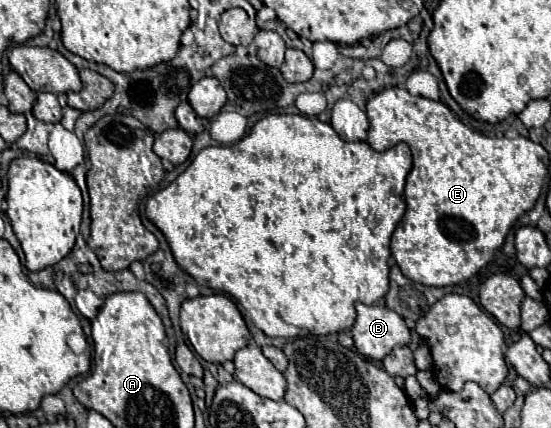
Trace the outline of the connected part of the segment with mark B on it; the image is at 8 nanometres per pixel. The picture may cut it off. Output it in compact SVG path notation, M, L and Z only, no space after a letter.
M356 302L356 314L352 338L358 352L366 358L382 360L396 346L406 346L410 342L410 330L394 310L382 304L366 306Z

